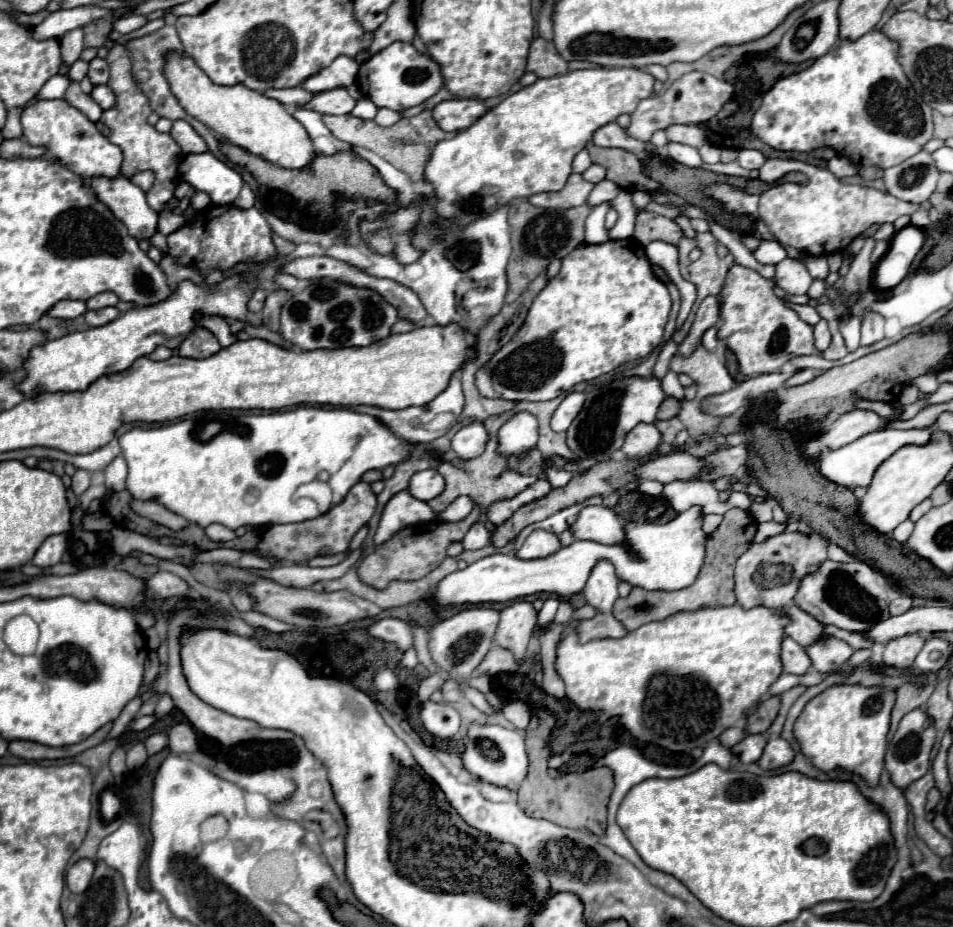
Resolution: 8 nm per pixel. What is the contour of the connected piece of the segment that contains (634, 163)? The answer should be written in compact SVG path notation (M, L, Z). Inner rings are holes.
M591 146L589 154L591 154L593 164L599 164L607 170L607 180L615 182L623 190L629 190L629 192L643 190L649 194L661 190L661 184L657 184L655 180L643 174L641 160L633 152L623 150L623 148Z

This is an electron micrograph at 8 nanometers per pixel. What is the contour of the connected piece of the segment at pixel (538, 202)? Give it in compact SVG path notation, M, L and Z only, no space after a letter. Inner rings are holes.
M571 174L563 190L533 194L529 196L529 202L539 208L573 208L585 204L591 190L593 190L591 182L585 182L581 174Z

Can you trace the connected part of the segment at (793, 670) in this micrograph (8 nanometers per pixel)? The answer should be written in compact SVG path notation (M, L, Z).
M787 638L781 648L781 660L783 660L783 670L789 674L805 674L811 668L811 660L795 640Z

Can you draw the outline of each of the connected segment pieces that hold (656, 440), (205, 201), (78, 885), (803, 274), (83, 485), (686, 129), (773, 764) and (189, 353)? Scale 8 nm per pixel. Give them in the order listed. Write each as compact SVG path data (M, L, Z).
M637 424L625 438L625 444L621 446L621 452L627 458L641 458L649 456L661 446L661 432L655 424Z
M195 190L195 192L191 194L190 202L194 210L203 210L203 208L207 208L207 206L211 204L211 198L209 198L209 194Z
M77 860L69 870L67 870L67 888L75 894L85 892L85 888L89 886L89 880L93 878L93 870L95 870L95 862L93 860Z
M785 258L775 266L775 282L779 288L785 290L787 296L793 296L793 294L807 294L813 278L799 260Z
M75 470L73 478L71 478L71 490L75 496L81 496L91 484L91 474L87 470Z
M673 124L665 132L667 132L669 142L687 144L687 146L693 146L693 148L701 148L707 142L705 132L699 126L679 126L679 124Z
M771 738L763 750L763 756L759 758L761 770L777 770L781 766L787 766L795 758L793 748L783 738Z
M195 328L191 336L179 346L179 356L209 358L221 350L217 338L207 328Z

